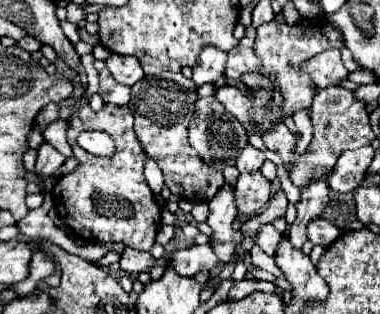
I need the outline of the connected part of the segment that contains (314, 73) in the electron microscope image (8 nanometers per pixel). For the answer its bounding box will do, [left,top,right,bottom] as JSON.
[303,49,349,89]

